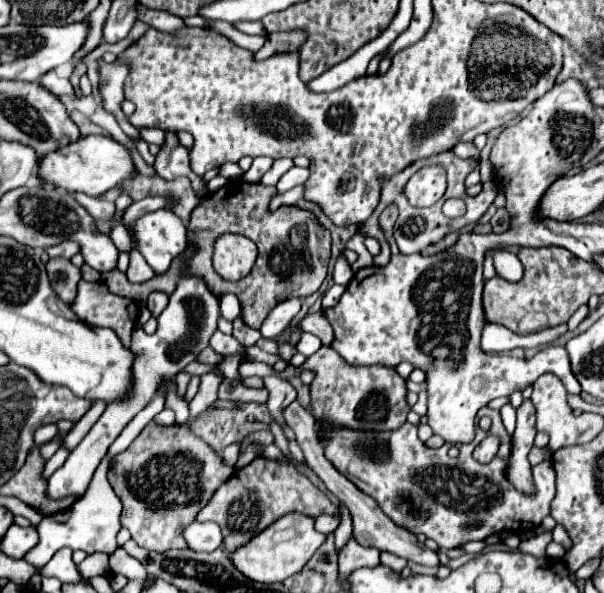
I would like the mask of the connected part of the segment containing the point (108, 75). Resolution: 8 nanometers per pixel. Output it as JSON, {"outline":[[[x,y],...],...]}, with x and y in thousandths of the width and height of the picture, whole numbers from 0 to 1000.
{"outline":[[[166,99],[162,106],[166,106],[166,160],[172,167],[172,184],[192,194],[205,224],[219,234],[219,231],[228,228],[228,221],[209,204],[205,191],[199,187],[199,174],[205,170],[202,143],[205,143],[205,133],[212,126],[212,113],[199,110],[195,103],[175,106],[172,99]]]}

